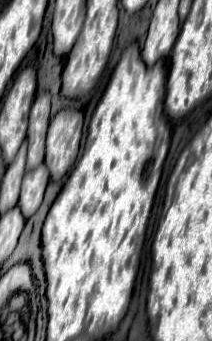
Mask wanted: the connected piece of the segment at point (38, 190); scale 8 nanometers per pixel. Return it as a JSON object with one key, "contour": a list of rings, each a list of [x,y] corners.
{"contour":[[[44,163],[36,167],[36,171],[26,171],[24,183],[20,189],[20,199],[18,199],[18,207],[26,219],[34,215],[36,209],[40,207],[46,183],[48,183],[48,169]]]}

